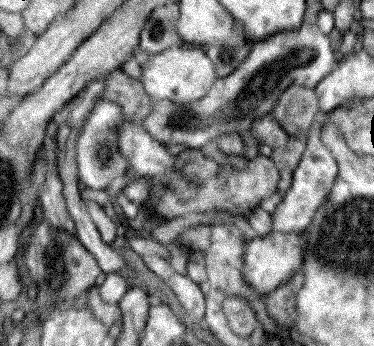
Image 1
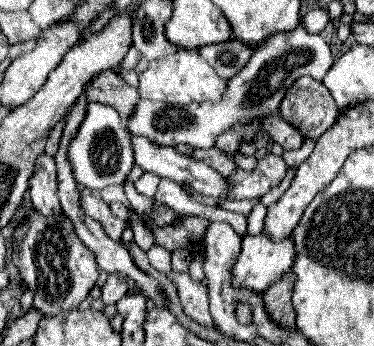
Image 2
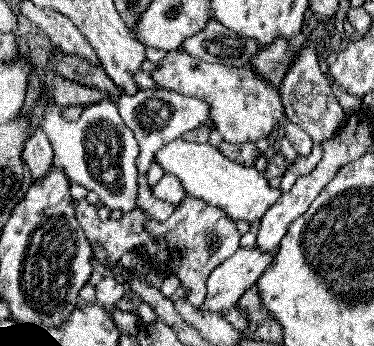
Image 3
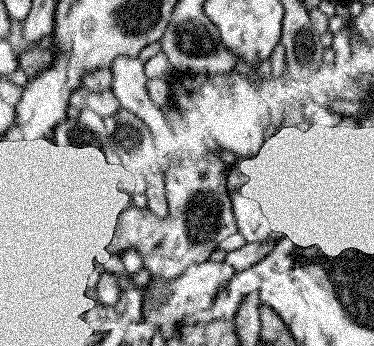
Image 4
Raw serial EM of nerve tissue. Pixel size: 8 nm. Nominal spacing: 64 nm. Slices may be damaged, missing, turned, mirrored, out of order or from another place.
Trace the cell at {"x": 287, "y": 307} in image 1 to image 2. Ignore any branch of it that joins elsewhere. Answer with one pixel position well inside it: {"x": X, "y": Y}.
{"x": 278, "y": 297}

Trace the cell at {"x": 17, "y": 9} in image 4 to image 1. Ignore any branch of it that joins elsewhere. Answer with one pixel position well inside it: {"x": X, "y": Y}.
{"x": 13, "y": 1}

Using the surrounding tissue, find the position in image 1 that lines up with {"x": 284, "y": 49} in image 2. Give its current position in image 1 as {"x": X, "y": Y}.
{"x": 286, "y": 49}

